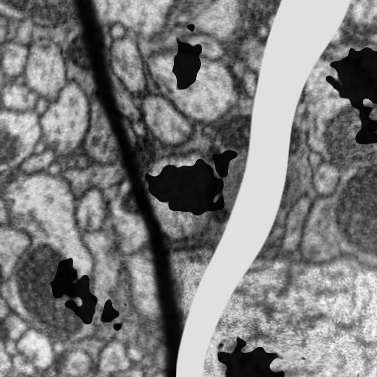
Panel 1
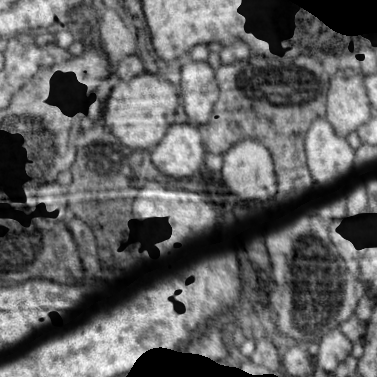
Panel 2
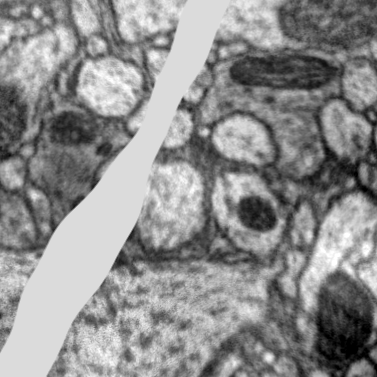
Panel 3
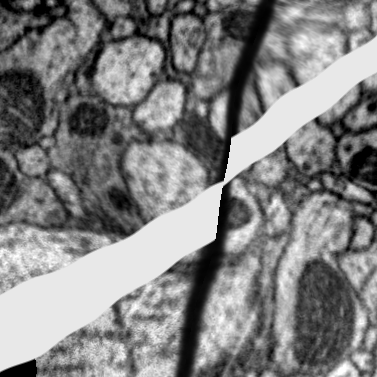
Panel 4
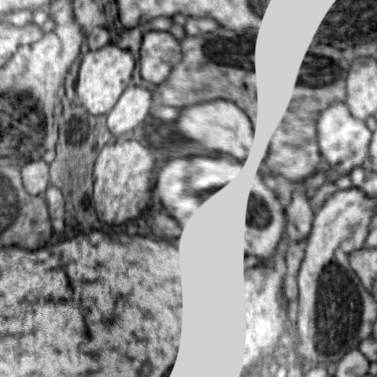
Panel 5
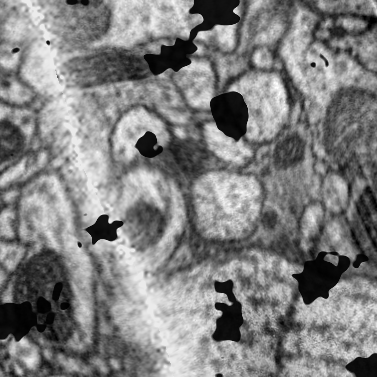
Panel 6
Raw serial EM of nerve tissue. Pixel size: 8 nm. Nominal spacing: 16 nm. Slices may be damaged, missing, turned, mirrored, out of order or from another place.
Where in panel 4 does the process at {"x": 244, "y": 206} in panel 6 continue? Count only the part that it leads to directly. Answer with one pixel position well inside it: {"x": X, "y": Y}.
{"x": 170, "y": 184}

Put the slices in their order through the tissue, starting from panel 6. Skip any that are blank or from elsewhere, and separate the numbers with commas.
6, 4, 5, 3, 2, 1

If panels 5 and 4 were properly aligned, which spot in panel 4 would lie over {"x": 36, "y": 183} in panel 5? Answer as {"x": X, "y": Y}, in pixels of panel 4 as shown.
{"x": 33, "y": 166}

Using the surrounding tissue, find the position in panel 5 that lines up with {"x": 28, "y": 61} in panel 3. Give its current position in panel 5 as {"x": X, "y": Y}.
{"x": 38, "y": 68}

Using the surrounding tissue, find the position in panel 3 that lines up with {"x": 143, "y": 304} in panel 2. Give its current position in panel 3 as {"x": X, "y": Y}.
{"x": 175, "y": 347}

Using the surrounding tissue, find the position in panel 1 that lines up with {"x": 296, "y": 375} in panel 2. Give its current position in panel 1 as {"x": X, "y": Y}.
{"x": 78, "y": 376}

